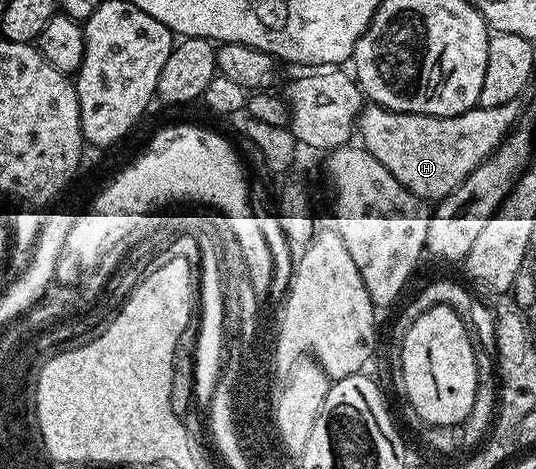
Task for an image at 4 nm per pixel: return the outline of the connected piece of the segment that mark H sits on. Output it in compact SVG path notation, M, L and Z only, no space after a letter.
M514 100L492 109L476 107L452 117L430 117L420 113L398 113L386 109L384 105L367 103L359 113L357 137L363 140L360 141L362 148L371 153L377 163L384 165L409 192L424 199L442 199L449 196L482 161L486 161L503 144L519 119L519 104L518 100Z

